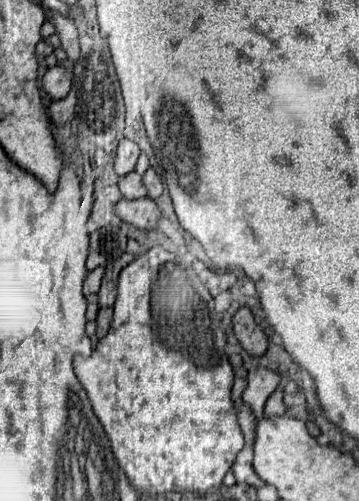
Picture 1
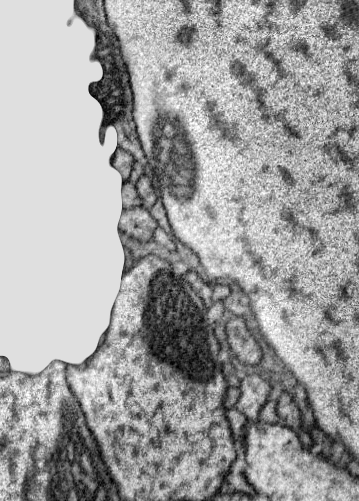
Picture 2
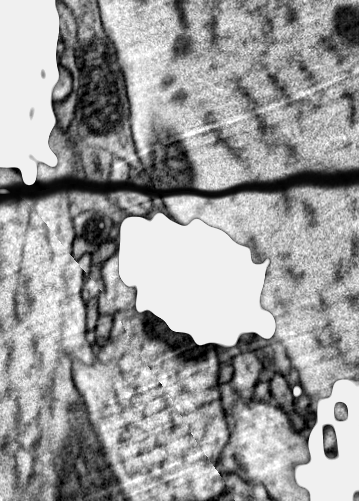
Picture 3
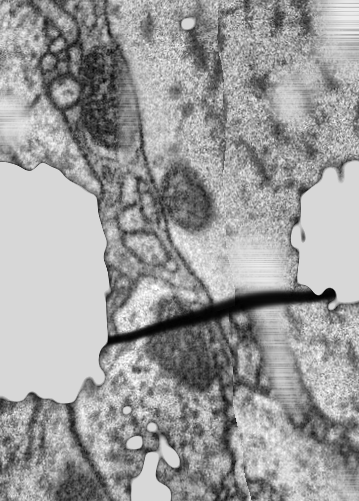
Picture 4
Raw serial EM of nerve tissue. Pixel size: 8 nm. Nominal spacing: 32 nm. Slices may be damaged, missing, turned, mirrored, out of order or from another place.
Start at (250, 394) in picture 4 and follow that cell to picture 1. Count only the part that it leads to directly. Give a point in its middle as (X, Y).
(330, 492)

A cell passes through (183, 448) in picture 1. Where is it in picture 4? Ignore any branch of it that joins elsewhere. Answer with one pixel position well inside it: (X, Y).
(151, 413)

